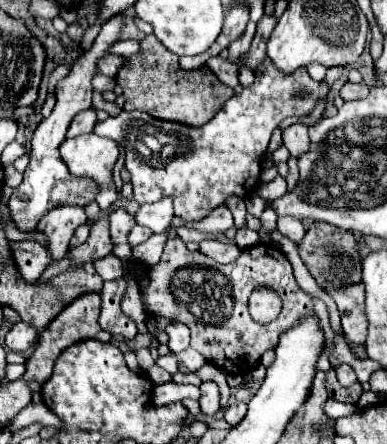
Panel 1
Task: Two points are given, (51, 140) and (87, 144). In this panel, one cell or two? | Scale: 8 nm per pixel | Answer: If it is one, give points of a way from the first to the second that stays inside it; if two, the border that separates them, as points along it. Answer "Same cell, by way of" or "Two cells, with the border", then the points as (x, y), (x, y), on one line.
Two cells, with the border (67, 138), (60, 145), (59, 156), (64, 160), (64, 163), (66, 163), (67, 168), (74, 177), (87, 178), (87, 180), (92, 180), (95, 183)

